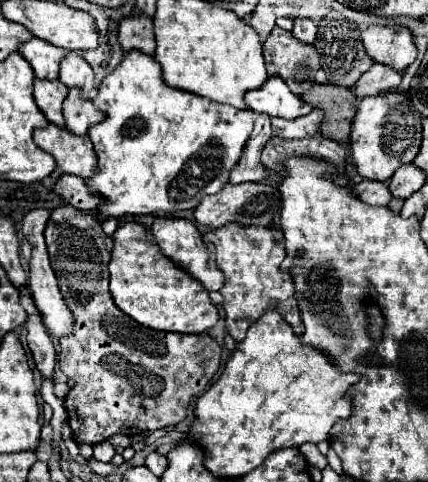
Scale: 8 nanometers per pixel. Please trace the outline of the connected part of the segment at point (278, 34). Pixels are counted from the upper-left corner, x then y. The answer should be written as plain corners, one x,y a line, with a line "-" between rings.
278,26
273,28
267,41
263,43
263,55
265,55
267,73
283,77
283,81
289,85
289,89
295,95
303,95
305,91
309,91
315,83
315,73
321,69
317,49
313,45
305,45
303,41
297,41
297,37
293,37
291,31
283,30

